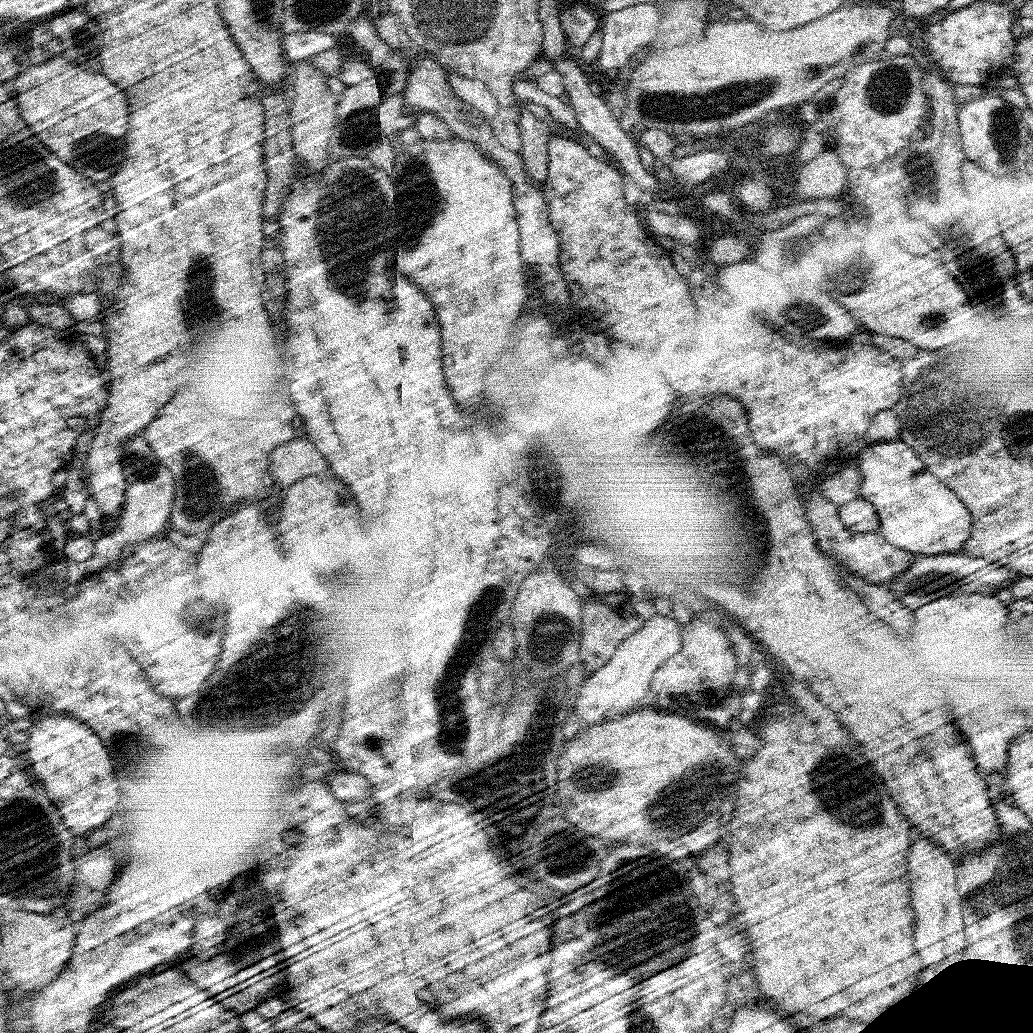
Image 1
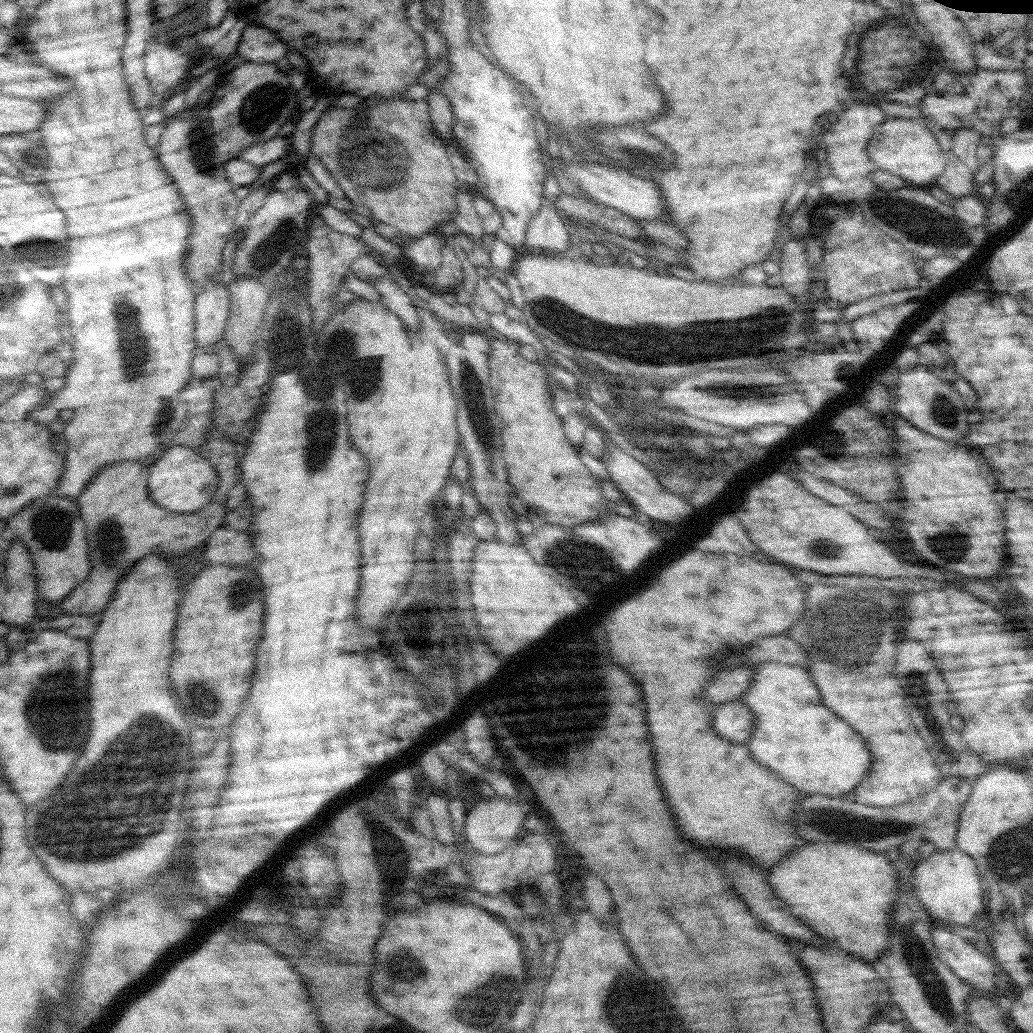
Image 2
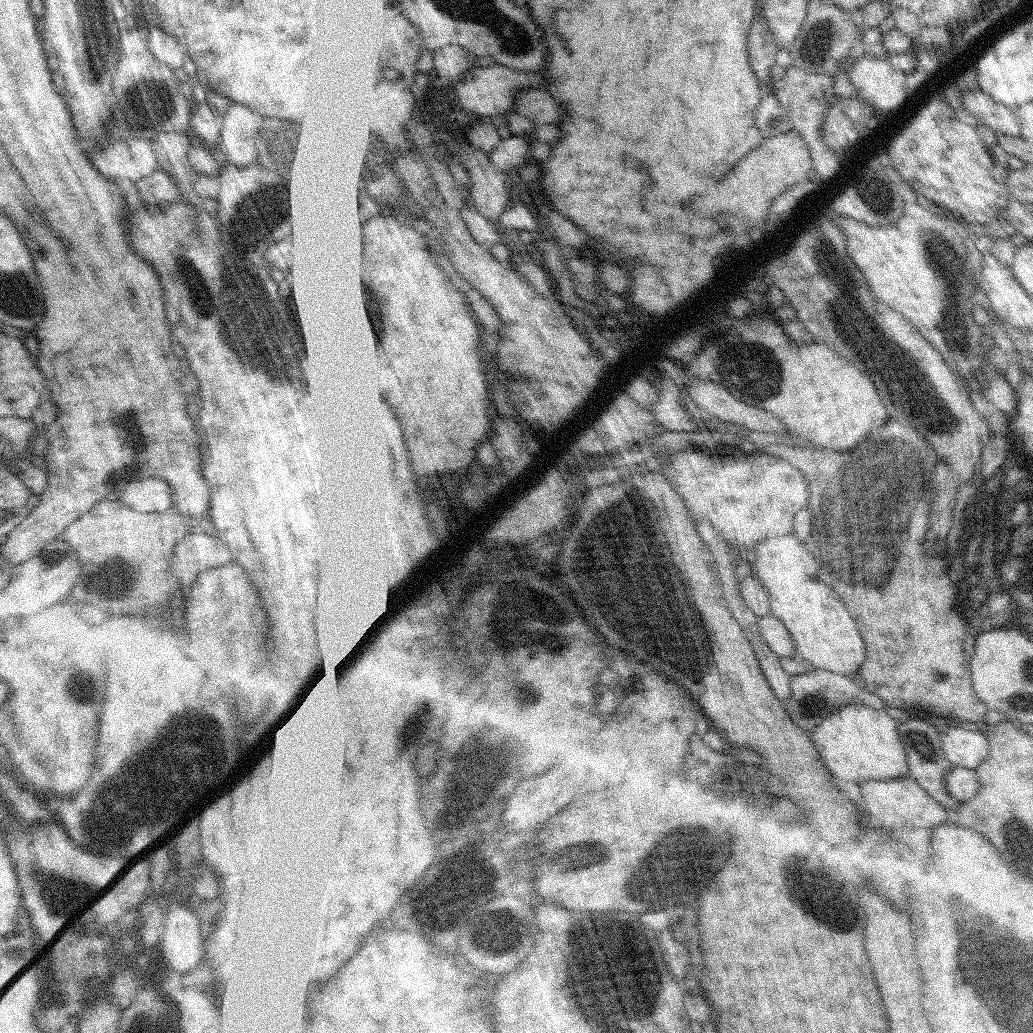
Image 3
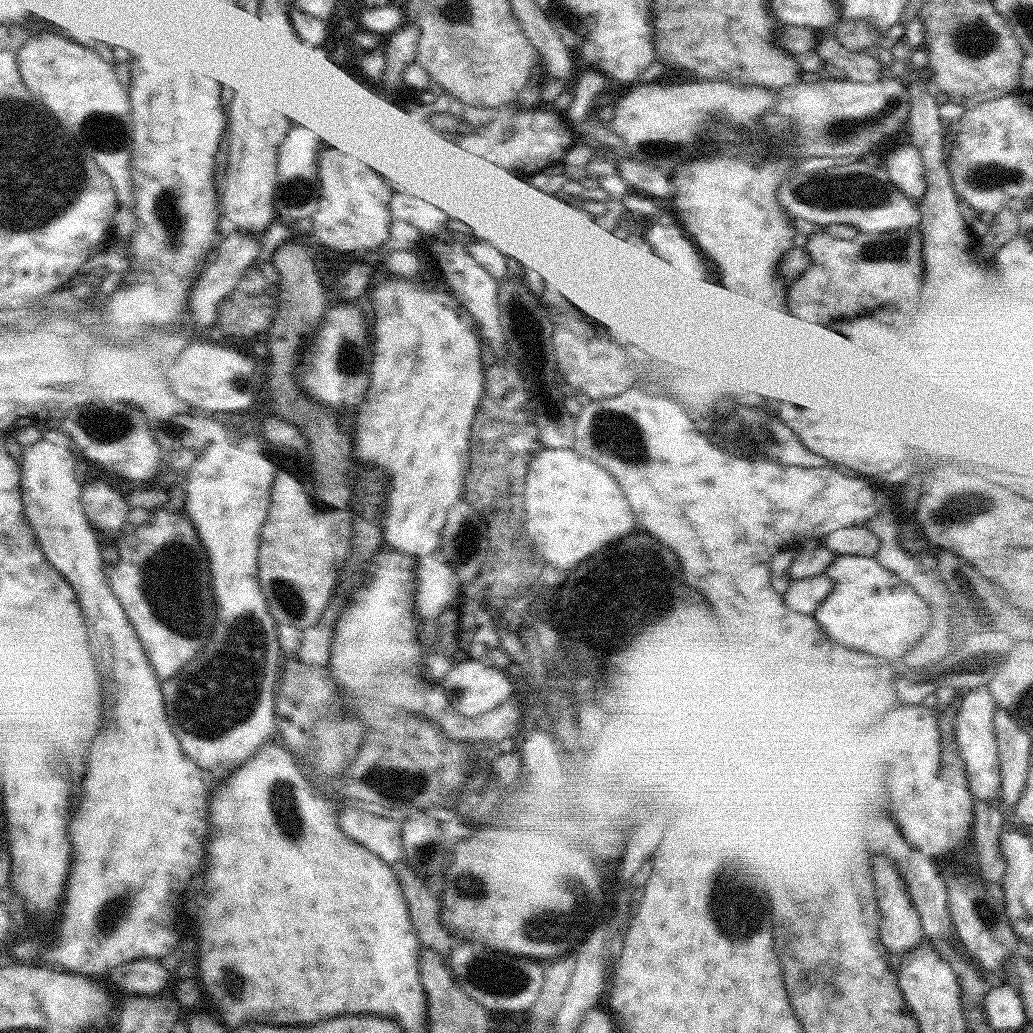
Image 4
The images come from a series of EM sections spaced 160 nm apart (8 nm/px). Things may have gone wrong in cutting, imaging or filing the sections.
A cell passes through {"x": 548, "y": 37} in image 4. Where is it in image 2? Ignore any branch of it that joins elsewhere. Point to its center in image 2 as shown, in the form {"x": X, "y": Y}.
{"x": 469, "y": 223}

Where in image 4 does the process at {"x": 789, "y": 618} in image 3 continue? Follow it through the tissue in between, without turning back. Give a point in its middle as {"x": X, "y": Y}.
{"x": 869, "y": 607}

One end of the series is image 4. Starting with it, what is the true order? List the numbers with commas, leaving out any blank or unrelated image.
4, 2, 1, 3

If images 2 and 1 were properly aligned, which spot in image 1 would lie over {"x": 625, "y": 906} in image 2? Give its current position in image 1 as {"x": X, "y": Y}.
{"x": 811, "y": 677}

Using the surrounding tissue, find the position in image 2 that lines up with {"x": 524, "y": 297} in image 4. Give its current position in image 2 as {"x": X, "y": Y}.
{"x": 478, "y": 385}

